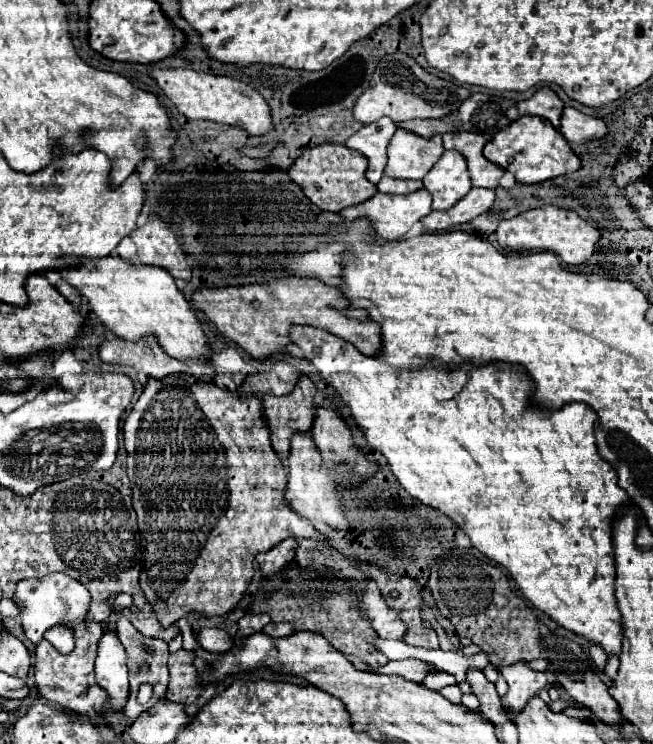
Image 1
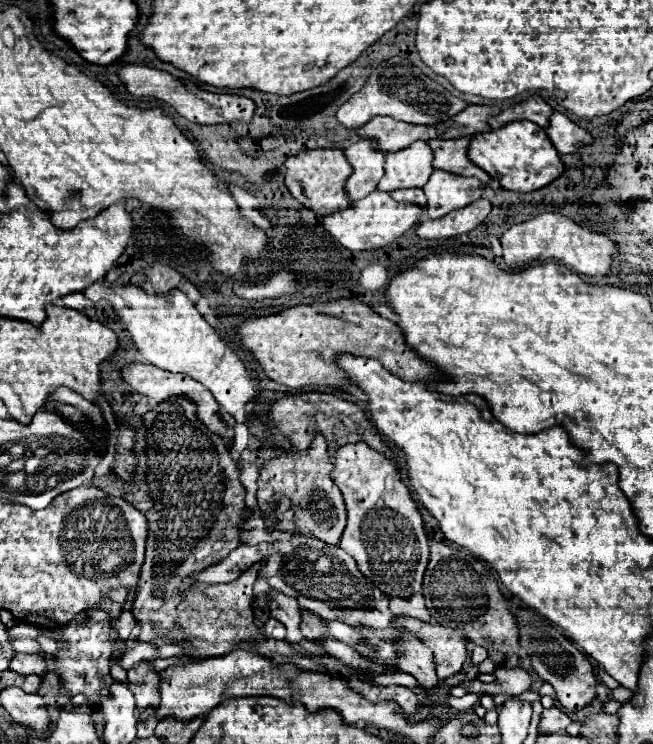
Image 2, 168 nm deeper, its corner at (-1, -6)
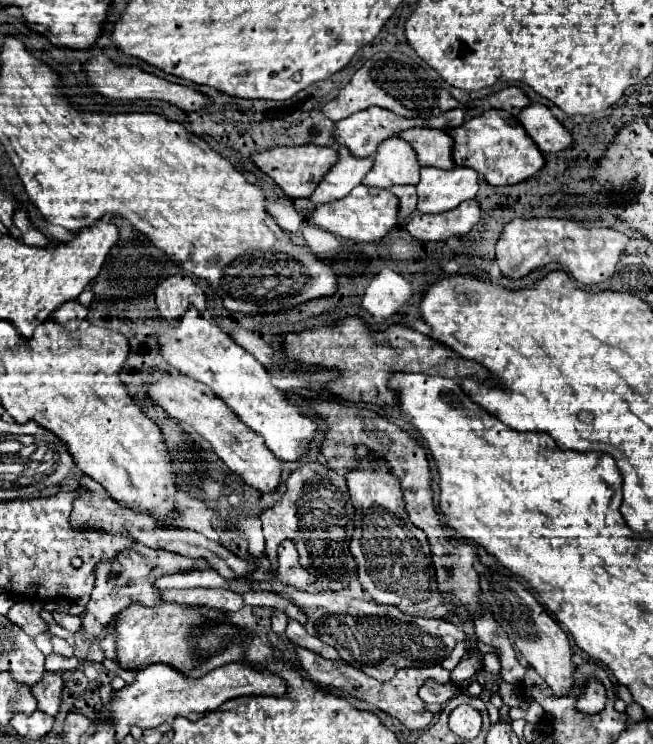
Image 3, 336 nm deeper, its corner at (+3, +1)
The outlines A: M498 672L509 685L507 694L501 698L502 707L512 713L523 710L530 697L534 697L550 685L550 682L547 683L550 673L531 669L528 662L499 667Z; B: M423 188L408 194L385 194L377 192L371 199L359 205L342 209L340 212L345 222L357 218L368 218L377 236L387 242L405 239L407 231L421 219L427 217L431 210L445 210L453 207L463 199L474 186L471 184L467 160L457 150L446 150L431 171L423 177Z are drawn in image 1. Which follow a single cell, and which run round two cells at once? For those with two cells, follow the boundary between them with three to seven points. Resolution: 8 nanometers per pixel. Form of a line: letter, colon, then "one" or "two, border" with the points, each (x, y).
A: one
B: two, border (424, 186), (431, 196), (432, 209)

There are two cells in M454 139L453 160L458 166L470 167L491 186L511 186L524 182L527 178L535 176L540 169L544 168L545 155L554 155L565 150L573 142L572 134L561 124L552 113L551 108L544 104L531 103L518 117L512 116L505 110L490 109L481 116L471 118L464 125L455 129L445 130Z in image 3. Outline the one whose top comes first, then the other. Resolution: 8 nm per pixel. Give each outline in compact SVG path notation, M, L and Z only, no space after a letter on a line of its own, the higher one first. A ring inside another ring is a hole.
M531 103L518 115L517 121L525 128L544 155L554 155L573 142L572 134L544 104Z
M490 109L481 116L471 118L464 125L445 130L454 139L453 160L458 166L470 167L491 186L511 186L535 176L544 168L545 155L536 146L525 128L505 110Z

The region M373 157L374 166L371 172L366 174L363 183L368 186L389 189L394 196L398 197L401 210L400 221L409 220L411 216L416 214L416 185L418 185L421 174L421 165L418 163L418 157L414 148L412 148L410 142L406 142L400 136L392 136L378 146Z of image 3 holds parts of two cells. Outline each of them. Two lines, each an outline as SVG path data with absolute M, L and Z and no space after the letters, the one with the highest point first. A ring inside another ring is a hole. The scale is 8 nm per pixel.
M392 136L382 142L373 154L374 166L363 183L389 189L394 185L418 185L421 165L410 142Z
M394 185L389 191L398 197L401 215L400 221L409 220L416 214L417 207L417 188L416 185Z

